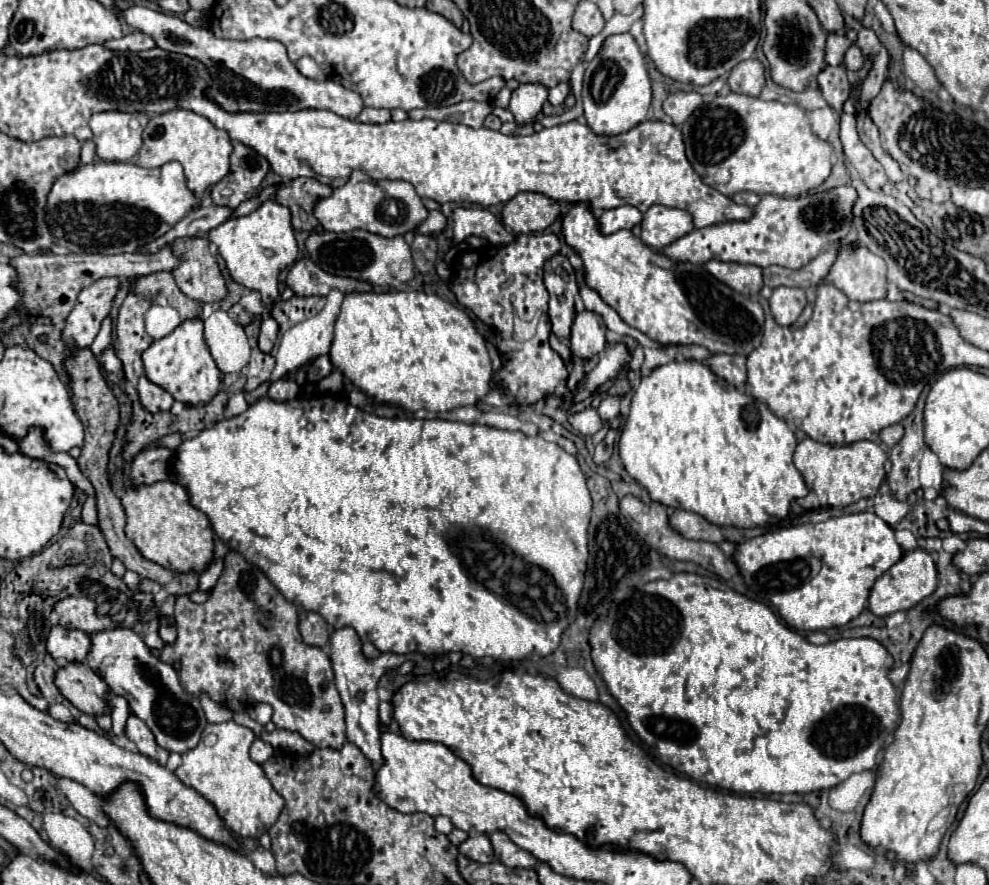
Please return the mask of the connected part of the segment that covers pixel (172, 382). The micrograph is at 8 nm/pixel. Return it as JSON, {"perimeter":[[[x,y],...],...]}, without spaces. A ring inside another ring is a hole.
{"perimeter":[[[199,319],[183,321],[173,333],[163,337],[161,341],[153,341],[151,347],[143,353],[145,375],[165,391],[173,395],[175,401],[185,405],[199,405],[211,401],[219,393],[221,371],[217,369],[207,343],[203,339],[203,323]]]}

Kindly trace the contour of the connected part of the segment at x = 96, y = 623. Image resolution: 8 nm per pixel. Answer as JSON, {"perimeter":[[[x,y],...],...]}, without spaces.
{"perimeter":[[[71,595],[55,603],[59,625],[65,629],[81,629],[85,633],[97,633],[111,627],[111,617],[97,615],[97,603],[85,595]]]}

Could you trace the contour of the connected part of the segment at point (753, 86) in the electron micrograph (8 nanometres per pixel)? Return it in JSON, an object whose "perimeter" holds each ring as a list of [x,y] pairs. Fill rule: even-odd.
{"perimeter":[[[747,59],[733,67],[727,83],[733,93],[745,93],[757,97],[765,87],[765,67],[757,59]]]}

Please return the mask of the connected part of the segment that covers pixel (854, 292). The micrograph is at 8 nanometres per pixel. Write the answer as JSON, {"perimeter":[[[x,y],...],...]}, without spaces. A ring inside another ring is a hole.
{"perimeter":[[[847,239],[837,241],[835,249],[837,249],[837,259],[825,277],[827,283],[841,289],[851,301],[875,301],[887,295],[887,279],[885,279],[887,267],[879,255],[873,255],[865,245],[859,245],[855,241],[851,243]]]}

